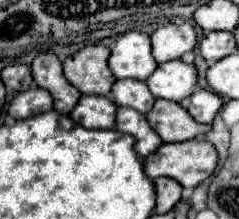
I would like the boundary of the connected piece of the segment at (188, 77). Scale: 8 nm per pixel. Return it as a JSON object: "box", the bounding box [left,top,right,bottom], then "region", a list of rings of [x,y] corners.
{"box":[147,59,197,103],"region":[[[173,59],[161,63],[147,79],[147,85],[155,97],[179,103],[193,93],[193,87],[197,85],[197,69],[193,63],[189,65],[181,59]]]}

